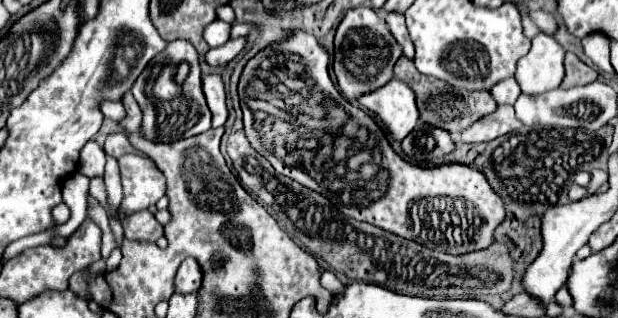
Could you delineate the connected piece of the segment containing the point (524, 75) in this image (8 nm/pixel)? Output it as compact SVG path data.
M538 33L532 49L518 61L516 81L526 95L540 95L556 89L564 77L564 47L550 35Z

